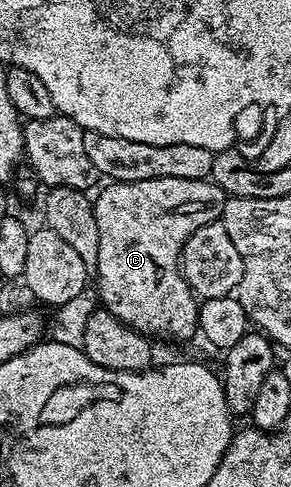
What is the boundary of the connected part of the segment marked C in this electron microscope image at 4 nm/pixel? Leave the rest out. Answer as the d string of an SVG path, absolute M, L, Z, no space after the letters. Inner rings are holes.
M142 179L114 181L105 186L94 197L94 215L98 219L98 267L94 285L99 292L99 304L122 319L122 323L149 338L173 337L176 341L195 338L200 323L200 306L180 271L180 255L186 239L190 239L198 227L221 220L226 200L224 189L211 179Z

